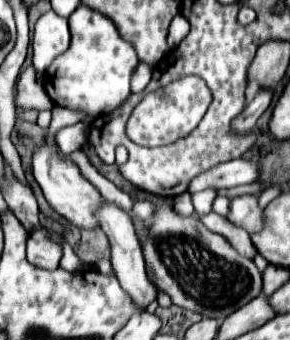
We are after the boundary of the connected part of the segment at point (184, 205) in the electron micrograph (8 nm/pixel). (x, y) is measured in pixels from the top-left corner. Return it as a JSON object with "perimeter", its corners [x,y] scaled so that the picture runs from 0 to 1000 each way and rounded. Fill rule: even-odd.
{"perimeter":[[[631,565],[624,576],[610,576],[610,618],[617,629],[666,629],[666,606],[659,606],[659,571],[652,565]]]}

